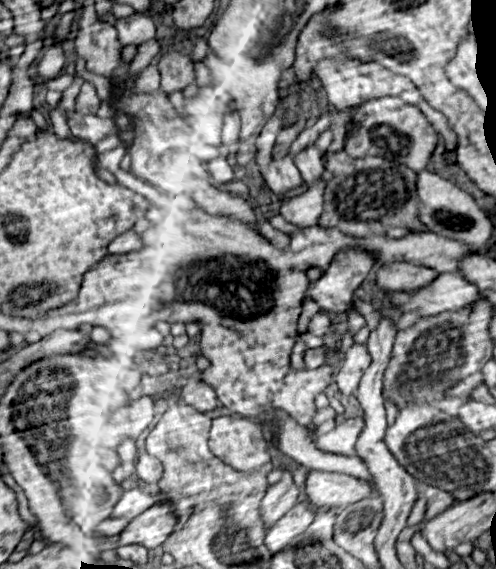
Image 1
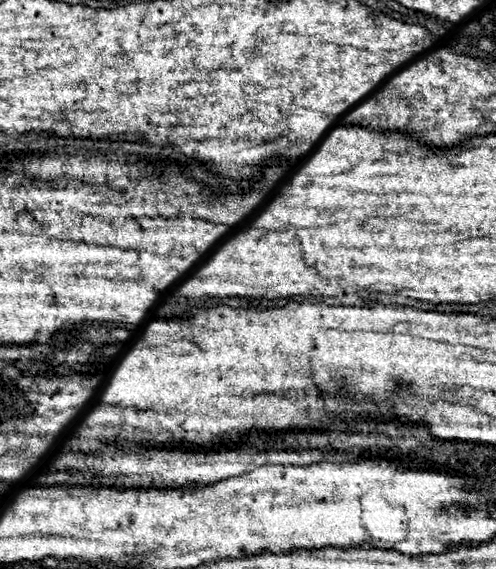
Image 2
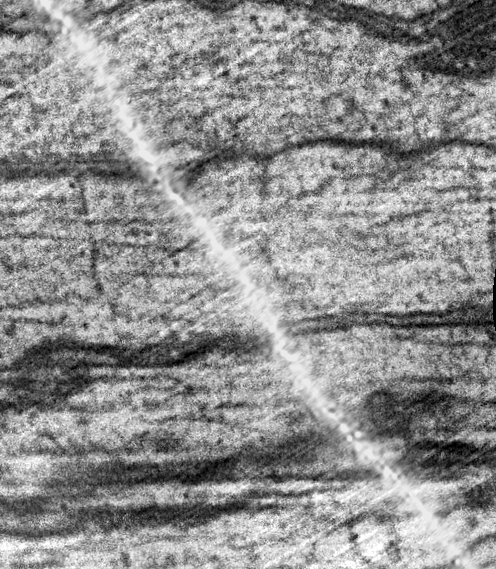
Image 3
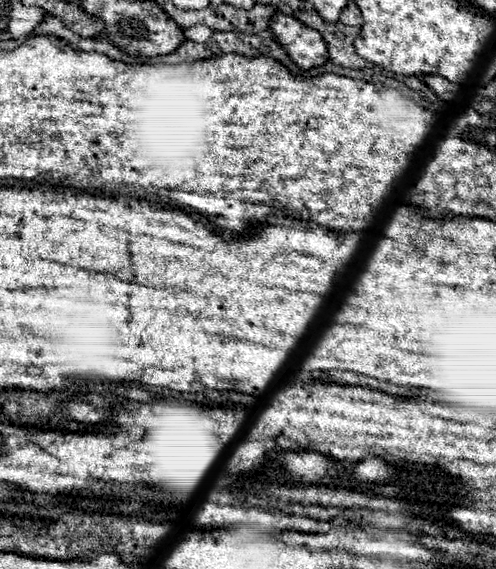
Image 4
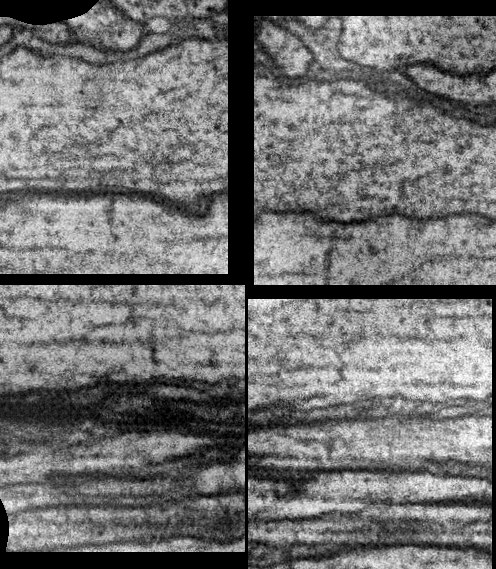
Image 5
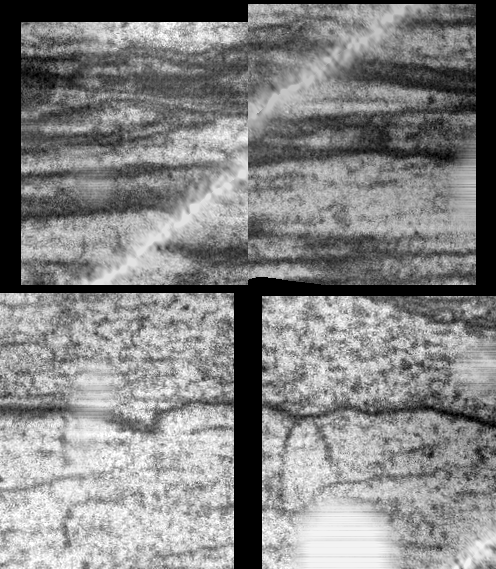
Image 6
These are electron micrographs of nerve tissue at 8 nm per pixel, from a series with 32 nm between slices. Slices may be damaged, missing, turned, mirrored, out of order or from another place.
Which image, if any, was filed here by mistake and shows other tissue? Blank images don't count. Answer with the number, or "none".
1

